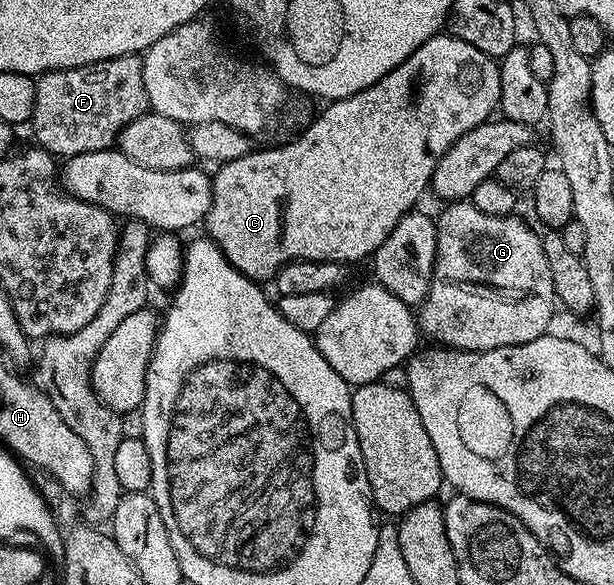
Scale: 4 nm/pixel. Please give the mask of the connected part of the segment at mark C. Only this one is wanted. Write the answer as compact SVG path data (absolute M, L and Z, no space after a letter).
M449 34L433 36L428 42L421 44L407 60L400 62L396 70L392 70L380 82L368 86L364 91L352 94L343 100L332 100L325 105L322 113L315 115L305 125L306 132L302 132L291 144L282 144L279 148L262 148L246 152L227 164L217 165L212 176L212 198L210 209L204 221L205 235L217 244L219 250L226 256L226 260L240 274L255 282L270 282L277 276L278 270L285 264L296 260L310 260L314 264L340 264L350 266L353 260L373 257L374 252L392 234L396 222L404 218L404 214L415 207L414 204L422 196L422 191L431 187L434 171L438 160L461 138L468 130L480 126L485 120L491 119L498 108L500 98L500 70L499 61L493 56L476 50L476 46L468 46L460 38Z

